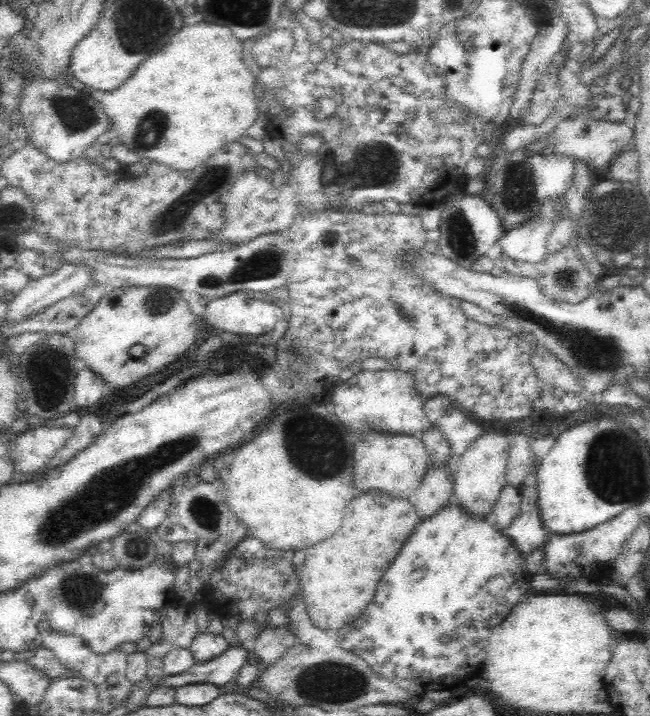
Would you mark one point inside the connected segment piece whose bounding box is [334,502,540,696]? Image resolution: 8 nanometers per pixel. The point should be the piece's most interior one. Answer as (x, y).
(458, 577)

